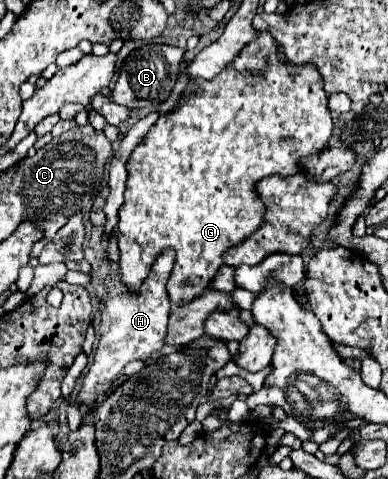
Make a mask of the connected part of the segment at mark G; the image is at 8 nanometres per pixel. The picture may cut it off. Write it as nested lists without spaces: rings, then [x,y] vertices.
[[[267,31],[259,33],[259,37],[255,41],[251,41],[251,45],[247,45],[243,49],[243,53],[239,53],[239,57],[231,65],[227,65],[227,69],[223,73],[219,73],[211,81],[197,79],[195,83],[197,83],[197,91],[193,93],[193,97],[179,101],[179,105],[171,113],[161,115],[159,121],[151,127],[151,133],[147,133],[147,137],[143,139],[143,145],[139,145],[135,149],[135,153],[131,155],[131,161],[127,163],[129,177],[127,177],[125,201],[119,207],[119,225],[117,225],[117,241],[119,241],[119,253],[121,253],[119,275],[121,275],[121,283],[127,287],[127,291],[135,289],[135,293],[137,293],[139,287],[143,285],[151,265],[159,257],[159,253],[165,251],[165,249],[171,249],[171,251],[177,253],[177,259],[175,259],[175,267],[173,267],[169,283],[167,283],[167,291],[169,291],[171,303],[179,305],[179,307],[191,303],[205,289],[209,289],[211,281],[215,279],[215,275],[219,271],[219,267],[223,265],[223,253],[227,249],[243,243],[249,235],[253,235],[265,223],[267,209],[265,209],[265,203],[261,201],[261,197],[259,197],[259,193],[255,189],[257,183],[263,177],[269,177],[269,175],[275,175],[275,173],[277,175],[303,173],[301,159],[309,157],[309,155],[319,155],[327,147],[327,143],[331,139],[331,133],[333,133],[333,121],[331,121],[331,113],[329,113],[329,107],[327,107],[327,93],[323,91],[323,77],[319,77],[319,71],[315,69],[315,65],[301,65],[299,67],[299,65],[285,65],[283,61],[279,61],[277,43]]]

